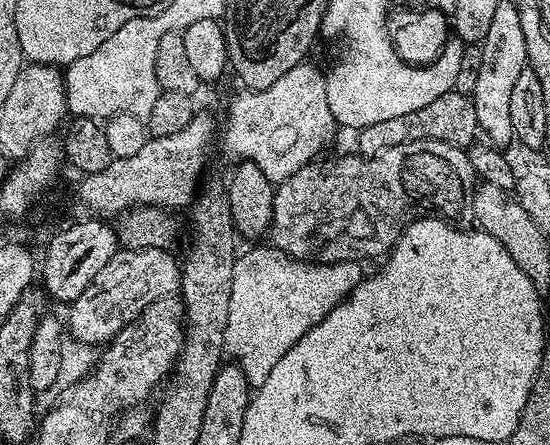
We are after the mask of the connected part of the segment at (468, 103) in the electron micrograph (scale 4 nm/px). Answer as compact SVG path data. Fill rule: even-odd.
M451 90L446 92L446 96L438 96L438 100L426 104L426 108L418 108L418 112L406 112L406 116L393 116L391 120L382 120L362 128L355 135L355 149L363 157L373 158L384 150L398 144L410 144L414 140L442 140L451 146L467 148L477 141L479 128L478 112L474 112L471 97Z

